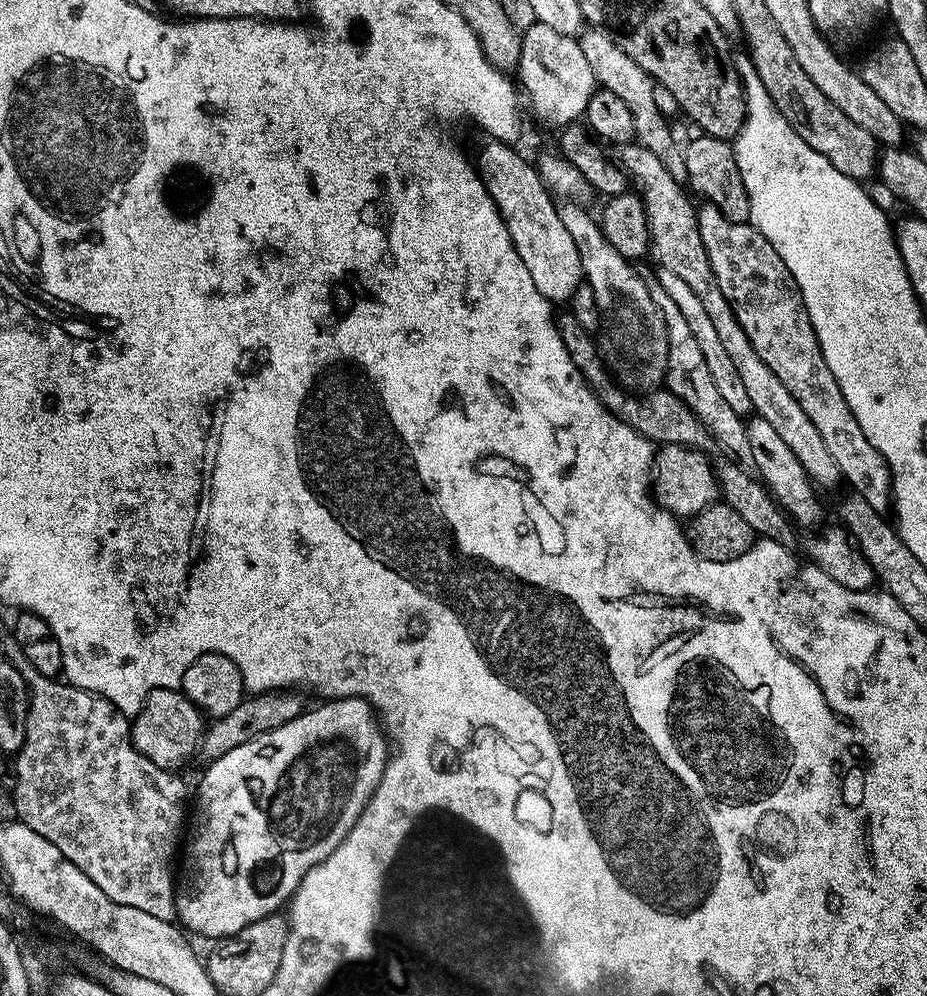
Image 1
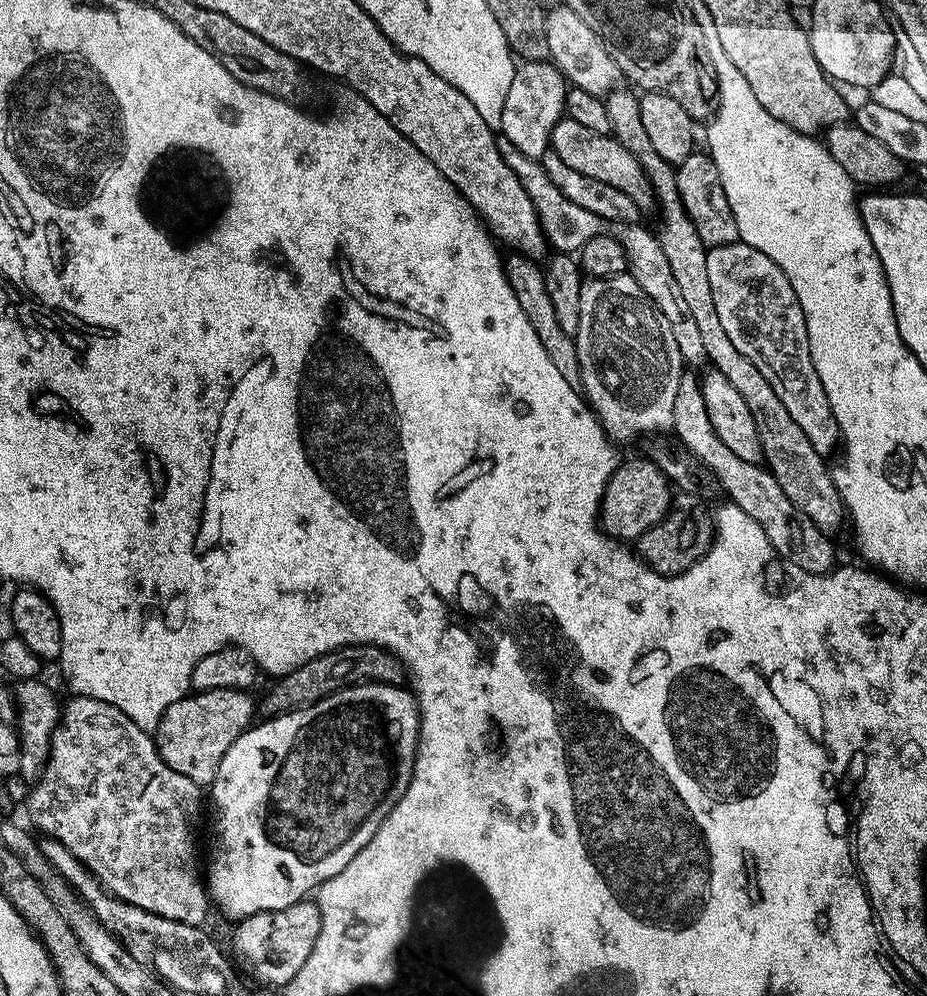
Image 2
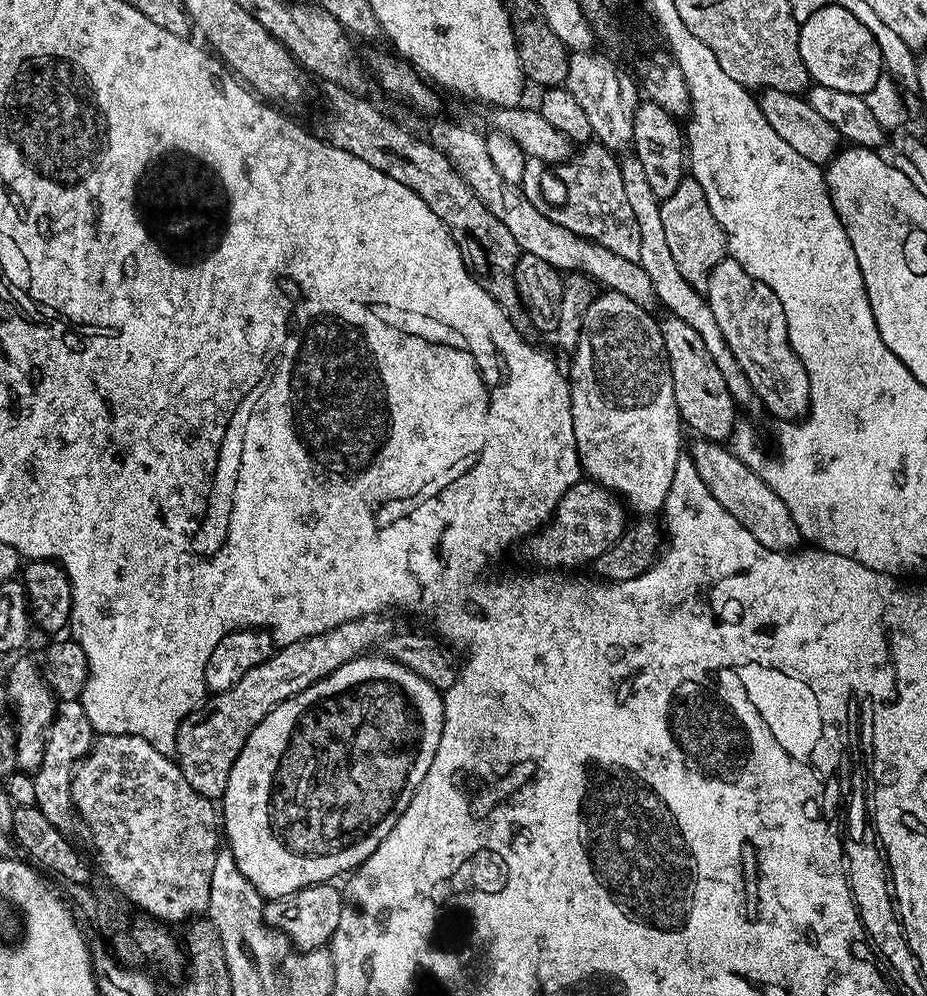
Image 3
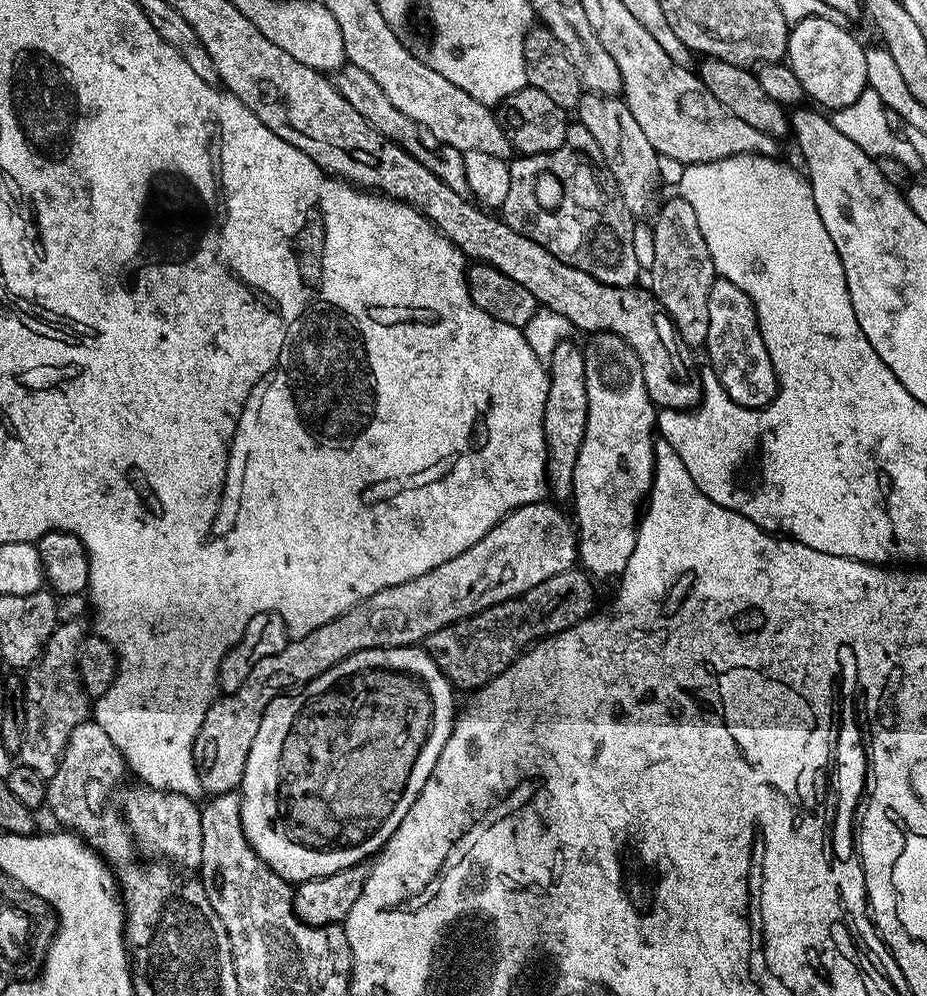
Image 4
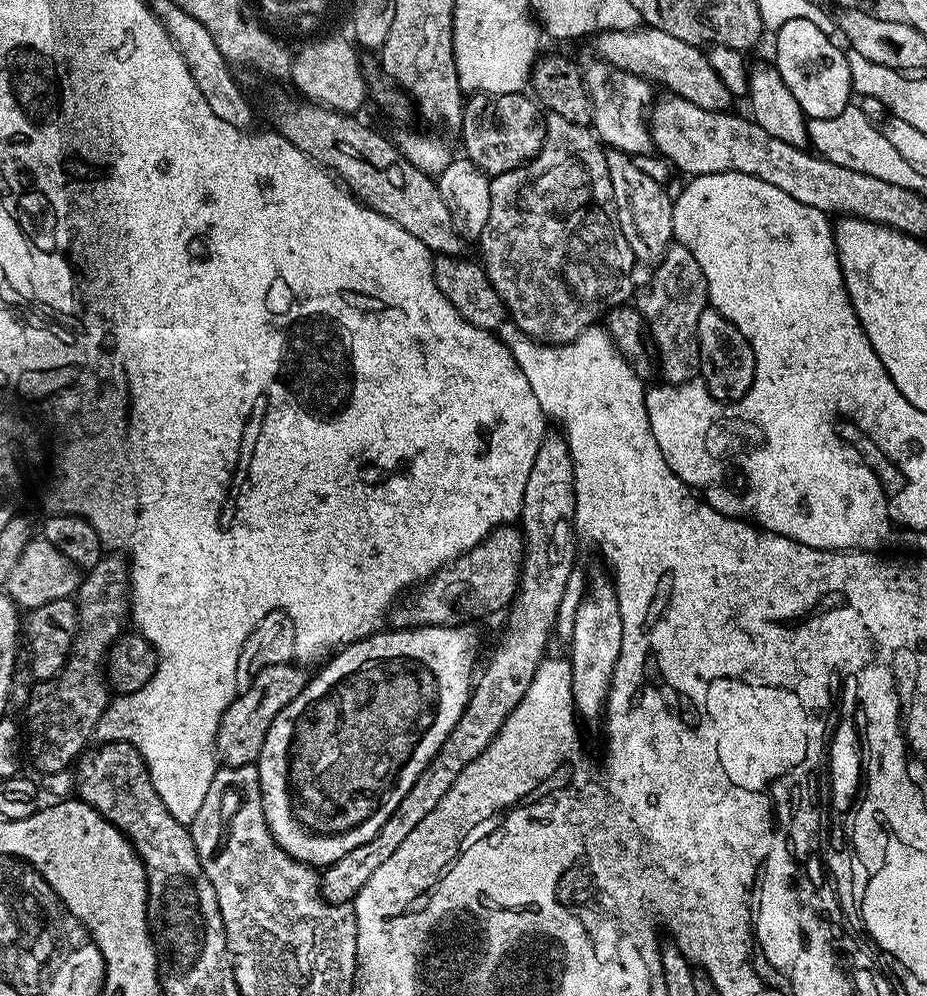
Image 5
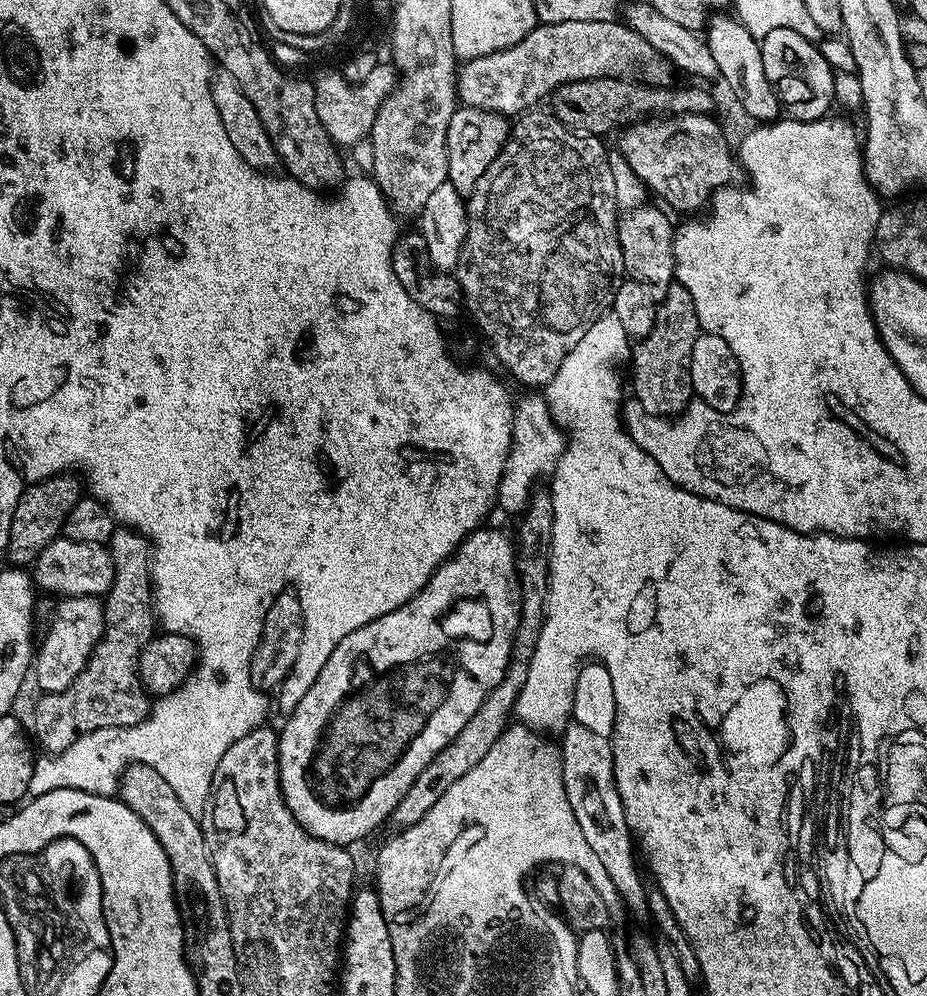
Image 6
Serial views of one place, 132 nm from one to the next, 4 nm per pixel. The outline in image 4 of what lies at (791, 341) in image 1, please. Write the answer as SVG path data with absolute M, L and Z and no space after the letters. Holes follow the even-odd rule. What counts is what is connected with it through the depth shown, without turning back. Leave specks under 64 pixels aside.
M717 278L710 290L707 348L708 360L712 363L711 375L716 377L734 402L744 408L765 408L776 397L776 375L766 342L762 342L756 308L750 297L729 280Z

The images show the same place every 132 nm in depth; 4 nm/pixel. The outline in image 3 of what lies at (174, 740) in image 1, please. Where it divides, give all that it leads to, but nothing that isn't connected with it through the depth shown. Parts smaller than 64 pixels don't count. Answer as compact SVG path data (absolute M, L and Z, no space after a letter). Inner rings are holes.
M387 615L359 616L357 620L344 622L329 632L314 634L305 640L283 645L262 666L254 666L230 690L215 693L212 700L205 699L196 711L180 723L176 735L174 759L179 764L186 782L206 799L219 801L226 794L226 782L230 782L230 770L246 746L246 738L270 714L270 710L297 696L316 680L326 678L338 666L356 660L390 635L394 627ZM372 647L372 648L370 648Z

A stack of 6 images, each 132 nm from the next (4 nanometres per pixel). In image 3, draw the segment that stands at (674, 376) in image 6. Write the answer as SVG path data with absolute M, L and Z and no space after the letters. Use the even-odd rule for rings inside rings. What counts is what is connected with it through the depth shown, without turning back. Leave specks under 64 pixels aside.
M683 178L678 188L660 206L662 210L662 226L666 230L666 243L670 245L670 254L674 254L674 262L678 262L678 270L686 282L695 288L704 290L708 287L708 279L718 266L729 255L728 235L722 226L710 214L710 206L702 194L702 186L691 178Z

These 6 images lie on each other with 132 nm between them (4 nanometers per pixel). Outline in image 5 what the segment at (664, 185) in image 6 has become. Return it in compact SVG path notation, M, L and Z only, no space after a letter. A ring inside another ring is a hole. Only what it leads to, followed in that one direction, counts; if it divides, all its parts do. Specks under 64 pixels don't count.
M595 58L588 65L583 65L582 75L584 78L584 91L588 94L590 105L590 124L594 129L595 135L609 149L618 152L627 152L633 158L641 158L647 152L653 151L652 130L650 127L650 109L654 103L652 97L653 85L645 80L643 76L636 76L633 72L627 72L621 68L615 68L603 58Z

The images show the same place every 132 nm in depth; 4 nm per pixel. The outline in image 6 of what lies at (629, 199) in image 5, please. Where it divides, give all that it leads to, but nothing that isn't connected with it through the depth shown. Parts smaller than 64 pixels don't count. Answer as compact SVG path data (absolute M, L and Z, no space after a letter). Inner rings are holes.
M643 206L625 211L618 220L624 271L657 297L663 298L676 280L676 259L674 258L674 224L668 221L669 213L663 207Z

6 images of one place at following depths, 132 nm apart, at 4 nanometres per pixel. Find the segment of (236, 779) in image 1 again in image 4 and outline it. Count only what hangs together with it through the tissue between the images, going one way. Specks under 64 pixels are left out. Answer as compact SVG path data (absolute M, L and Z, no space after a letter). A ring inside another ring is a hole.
M409 646L362 650L338 662L330 670L326 670L326 674L315 676L303 688L291 694L276 696L274 702L266 706L266 714L262 714L262 726L258 726L254 746L250 746L250 758L246 758L246 770L238 789L242 830L258 858L262 858L266 866L270 866L270 870L277 872L283 880L299 882L329 876L375 857L394 834L394 830L398 830L410 806L414 806L422 786L426 786L426 778L430 778L430 770L434 770L438 762L438 754L442 754L442 746L446 746L446 738L450 738L454 723L452 695L452 683L442 674L442 670L438 670L434 658L430 658L430 654L423 647Z

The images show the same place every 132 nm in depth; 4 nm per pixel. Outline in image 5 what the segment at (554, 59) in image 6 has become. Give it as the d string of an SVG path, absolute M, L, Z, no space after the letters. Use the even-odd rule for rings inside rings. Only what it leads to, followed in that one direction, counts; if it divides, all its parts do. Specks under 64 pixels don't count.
M647 26L631 32L601 32L598 40L599 55L615 68L643 76L657 85L665 84L669 93L694 102L694 106L702 106L702 110L722 112L731 109L733 92L722 86L722 78L714 74L714 66L710 66L707 55L697 45L682 42L682 38L674 38L674 34L666 34L660 28Z

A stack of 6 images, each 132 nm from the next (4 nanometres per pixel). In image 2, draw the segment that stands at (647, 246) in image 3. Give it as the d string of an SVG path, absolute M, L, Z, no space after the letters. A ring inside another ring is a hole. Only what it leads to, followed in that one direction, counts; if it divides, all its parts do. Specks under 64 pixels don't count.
M636 144L630 154L638 158L638 162L644 168L648 181L652 187L652 195L655 203L660 208L660 228L658 237L662 246L662 254L666 254L666 262L670 262L670 274L674 274L674 282L678 282L678 294L682 294L686 306L690 309L690 315L698 325L698 331L702 334L702 346L706 346L708 355L707 363L715 371L722 375L742 394L746 401L746 407L754 417L754 426L758 426L758 442L762 442L763 463L766 465L772 477L782 486L782 494L790 498L790 502L801 516L810 518L814 526L822 531L835 534L840 528L840 523L845 523L846 513L844 503L838 494L838 490L832 481L832 474L825 457L814 450L810 438L802 434L798 422L790 418L786 406L782 406L782 398L774 394L774 386L766 382L762 370L746 358L746 354L738 351L738 346L726 338L726 330L718 318L718 310L714 307L714 293L710 291L710 277L706 274L706 254L708 248L698 238L698 232L694 230L694 224L686 214L682 206L682 198L678 194L678 182L676 181L676 169L667 164L665 168L656 168L656 160L659 158L654 148L648 148L648 144Z

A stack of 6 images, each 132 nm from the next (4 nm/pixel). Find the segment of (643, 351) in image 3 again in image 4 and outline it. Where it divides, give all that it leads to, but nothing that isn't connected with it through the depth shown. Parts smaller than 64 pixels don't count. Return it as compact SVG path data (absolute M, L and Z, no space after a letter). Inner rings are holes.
M598 332L589 340L592 341L583 345L588 399L586 434L582 438L582 450L578 450L578 462L574 462L570 500L571 503L576 503L574 523L578 535L579 567L593 581L600 582L610 579L611 576L623 577L630 562L630 554L634 554L638 517L648 493L652 490L652 479L656 473L654 437L658 432L658 409L650 398L646 378L642 378L642 368L632 347L613 332Z

